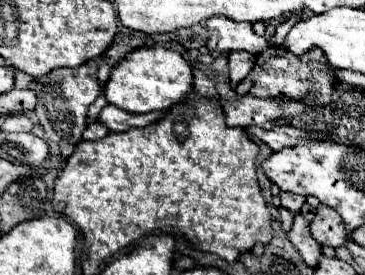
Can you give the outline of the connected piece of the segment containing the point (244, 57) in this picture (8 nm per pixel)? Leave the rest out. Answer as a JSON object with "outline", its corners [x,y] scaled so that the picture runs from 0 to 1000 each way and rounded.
{"outline":[[[633,185],[627,193],[627,295],[633,324],[644,324],[693,251],[693,200],[671,185]]]}

